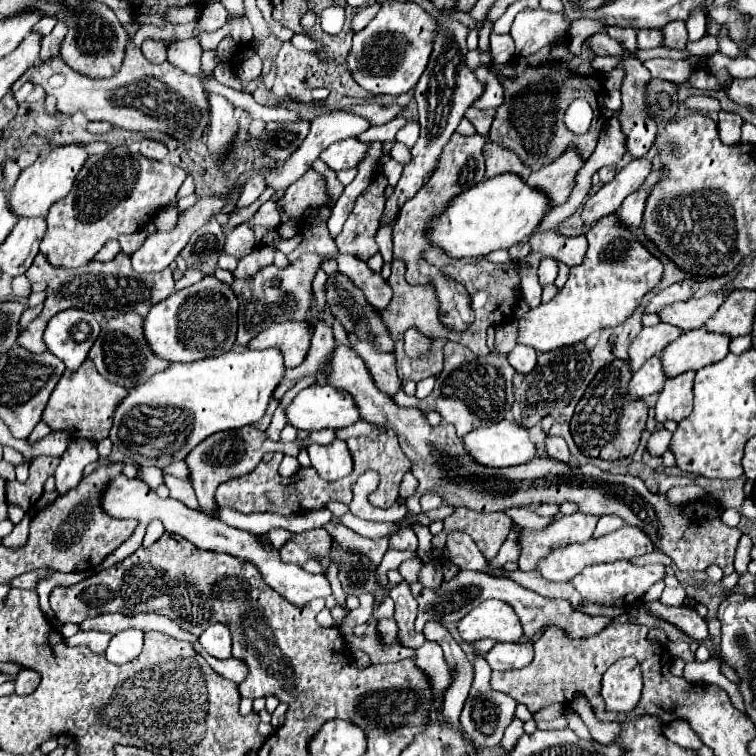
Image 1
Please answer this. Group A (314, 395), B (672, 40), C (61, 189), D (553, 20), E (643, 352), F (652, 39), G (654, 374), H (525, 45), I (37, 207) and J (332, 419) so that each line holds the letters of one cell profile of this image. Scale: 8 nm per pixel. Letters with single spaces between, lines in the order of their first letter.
A J
B
C I
D H
E
F
G

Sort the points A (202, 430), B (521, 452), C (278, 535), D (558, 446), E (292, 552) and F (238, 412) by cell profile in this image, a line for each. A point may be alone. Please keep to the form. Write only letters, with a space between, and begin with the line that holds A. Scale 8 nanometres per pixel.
A F
B
C
D
E

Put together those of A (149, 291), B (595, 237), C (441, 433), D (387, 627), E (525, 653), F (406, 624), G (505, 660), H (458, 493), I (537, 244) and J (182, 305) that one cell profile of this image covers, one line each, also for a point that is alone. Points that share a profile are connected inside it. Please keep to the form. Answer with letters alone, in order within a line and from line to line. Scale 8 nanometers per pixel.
A
B
C H
D
E G
F
I
J

